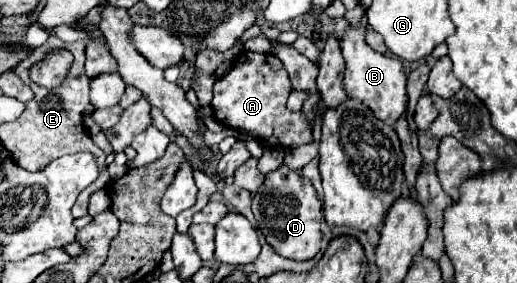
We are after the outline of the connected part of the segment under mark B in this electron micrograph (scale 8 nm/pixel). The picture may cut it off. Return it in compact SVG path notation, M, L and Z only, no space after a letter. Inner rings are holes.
M367 16L361 18L359 26L349 24L345 28L345 34L341 38L341 50L347 62L343 88L349 96L365 102L375 112L375 116L379 116L379 120L393 126L393 122L403 114L405 104L407 104L407 92L405 92L407 76L405 76L401 60L377 54L369 44L365 44L367 42L365 34L367 34Z

